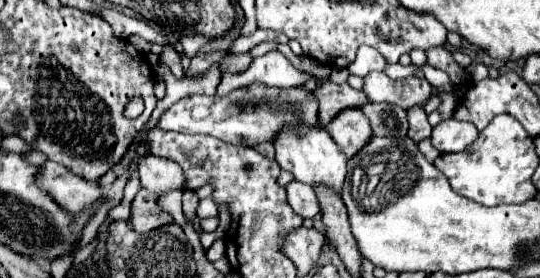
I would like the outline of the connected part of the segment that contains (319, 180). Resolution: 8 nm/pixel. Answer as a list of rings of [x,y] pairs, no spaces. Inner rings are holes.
[[[303,129],[301,133],[283,131],[277,137],[275,151],[277,163],[283,171],[289,171],[297,181],[311,185],[311,187],[327,187],[335,193],[341,193],[345,175],[347,175],[347,155],[337,147],[337,143],[329,137],[325,129]]]

